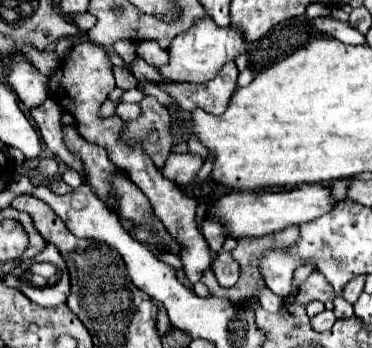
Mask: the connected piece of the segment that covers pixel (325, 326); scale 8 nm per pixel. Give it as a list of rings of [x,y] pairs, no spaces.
[[[322,311],[320,315],[310,319],[314,331],[328,331],[334,325],[334,321],[336,321],[336,315],[332,311]]]

